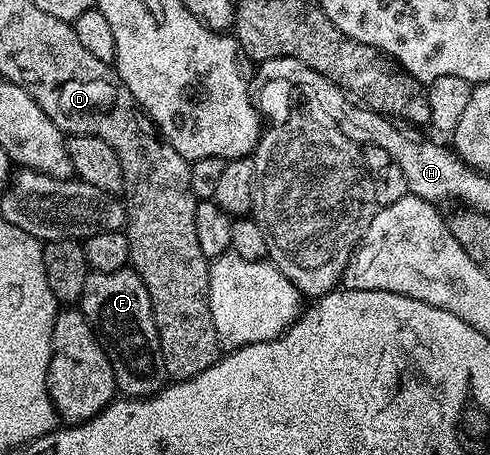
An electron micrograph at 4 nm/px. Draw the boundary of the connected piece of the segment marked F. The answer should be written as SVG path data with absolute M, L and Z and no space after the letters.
M129 267L107 273L90 271L83 285L80 308L112 363L115 390L126 399L145 399L159 393L164 388L162 348L140 275Z

